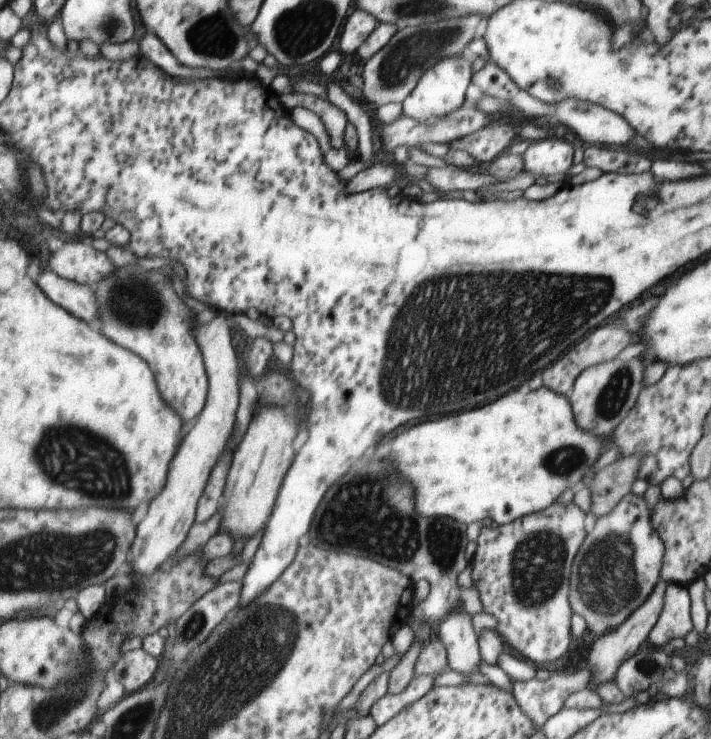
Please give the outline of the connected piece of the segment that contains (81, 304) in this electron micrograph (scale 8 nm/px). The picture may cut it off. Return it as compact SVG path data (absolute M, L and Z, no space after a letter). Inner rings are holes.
M46 270L40 276L40 284L42 288L46 288L46 294L56 304L70 308L70 312L74 312L76 316L82 316L84 320L94 320L98 316L98 296L95 287L72 282L52 270Z

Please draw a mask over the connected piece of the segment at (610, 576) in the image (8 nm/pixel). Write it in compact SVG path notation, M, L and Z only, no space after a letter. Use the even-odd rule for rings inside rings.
M635 493L624 496L610 514L593 520L590 534L586 536L584 542L586 544L582 544L581 551L578 552L572 567L570 604L578 608L578 614L582 614L588 630L597 638L620 627L653 594L664 566L665 542L653 524L652 512L646 504L645 496Z

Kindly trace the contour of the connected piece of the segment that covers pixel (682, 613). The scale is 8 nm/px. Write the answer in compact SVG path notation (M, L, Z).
M667 585L664 604L661 616L646 641L647 646L653 648L665 646L672 638L686 638L686 634L694 628L690 616L692 603L687 587Z

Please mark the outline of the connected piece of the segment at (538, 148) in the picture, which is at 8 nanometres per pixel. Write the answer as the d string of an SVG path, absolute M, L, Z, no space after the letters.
M546 137L545 140L532 141L528 149L522 154L524 169L535 176L556 176L566 172L574 160L572 160L574 148L572 142L568 144L566 138Z

